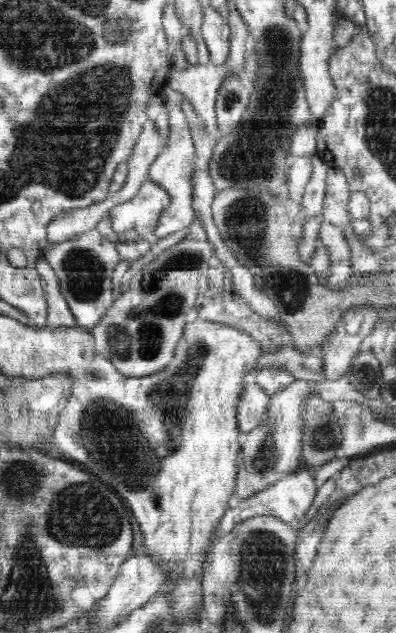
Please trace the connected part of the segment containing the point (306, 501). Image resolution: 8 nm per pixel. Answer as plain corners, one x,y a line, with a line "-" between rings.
316,468
298,470
285,476
282,480
276,481
273,485
268,486
268,488
265,488
248,498
242,499
238,506
226,509
226,512
222,514
222,520
218,522
218,526
216,526
214,532
212,532
212,542
218,537
232,532
232,529
243,520
255,516
270,515
294,525
292,522
298,520
298,518
302,518
302,516
308,512
308,509
312,506
316,496
318,486
316,486
316,482
314,482
314,474
316,474

